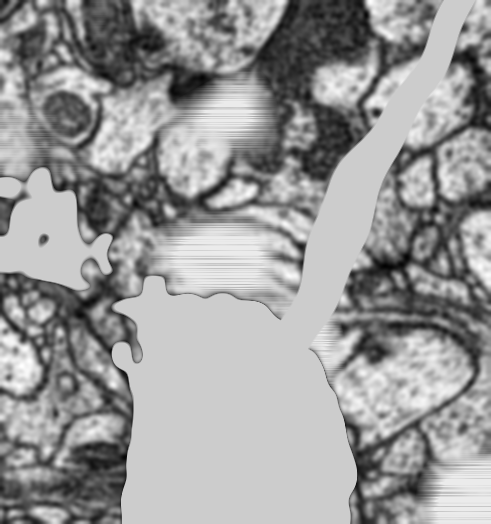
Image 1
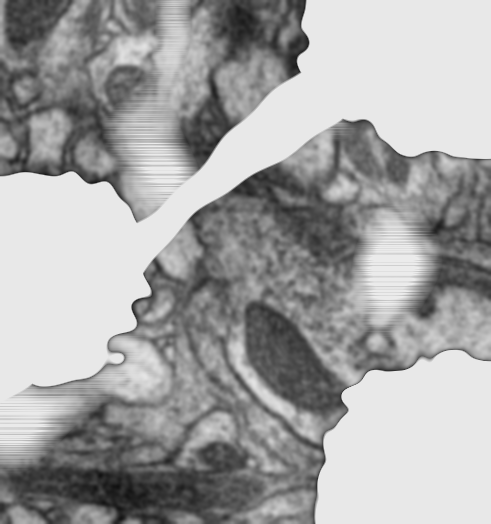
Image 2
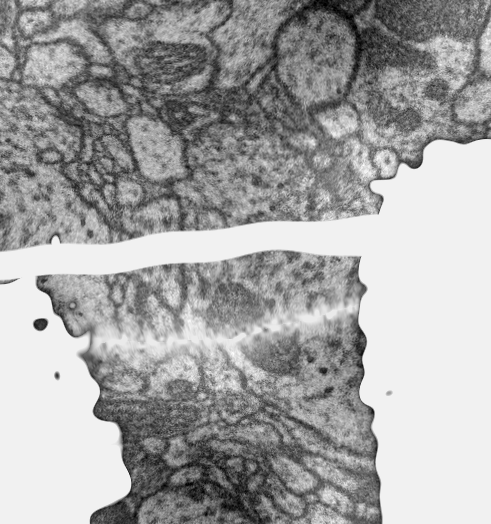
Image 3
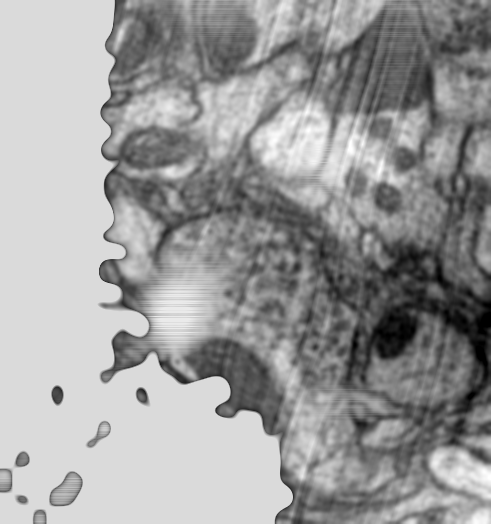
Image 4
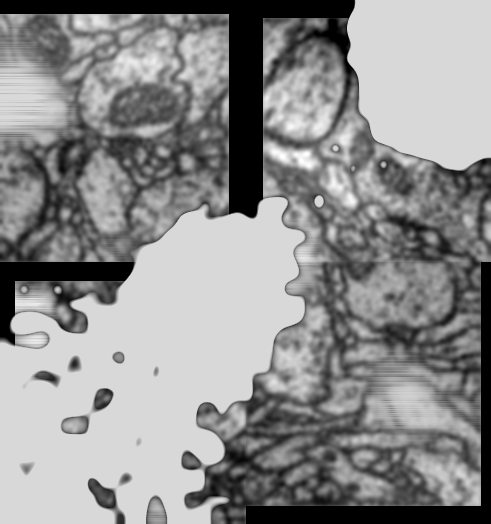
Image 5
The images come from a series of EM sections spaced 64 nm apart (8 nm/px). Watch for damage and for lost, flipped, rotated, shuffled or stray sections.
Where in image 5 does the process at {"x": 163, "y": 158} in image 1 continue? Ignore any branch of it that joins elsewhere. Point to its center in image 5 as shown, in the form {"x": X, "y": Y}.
{"x": 307, "y": 91}

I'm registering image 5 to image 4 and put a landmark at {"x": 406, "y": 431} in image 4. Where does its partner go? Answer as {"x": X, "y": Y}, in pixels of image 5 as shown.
{"x": 379, "y": 360}

